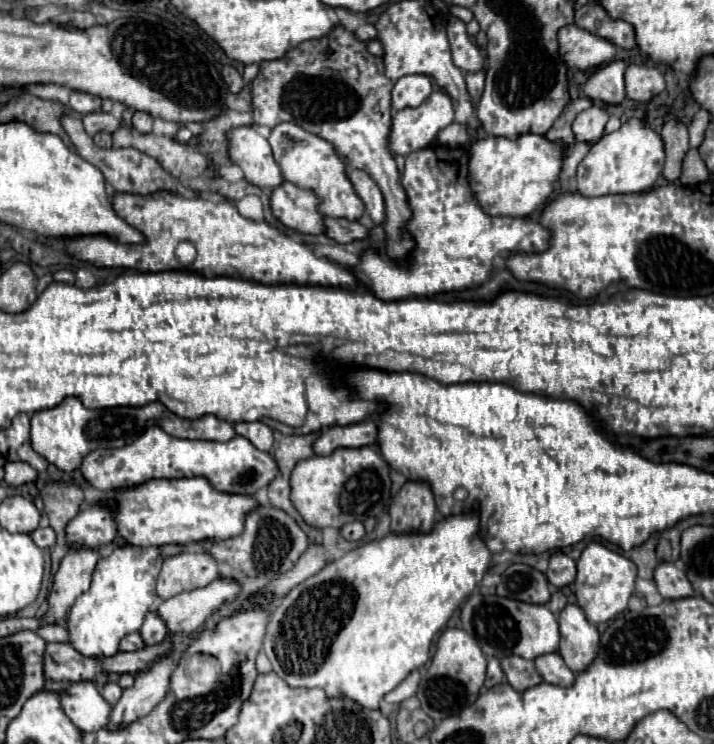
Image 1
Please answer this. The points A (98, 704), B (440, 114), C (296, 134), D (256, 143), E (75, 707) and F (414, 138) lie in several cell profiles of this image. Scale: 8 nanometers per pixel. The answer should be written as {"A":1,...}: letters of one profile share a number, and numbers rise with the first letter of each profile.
{"A":1,"B":2,"C":3,"D":4,"E":1,"F":2}

